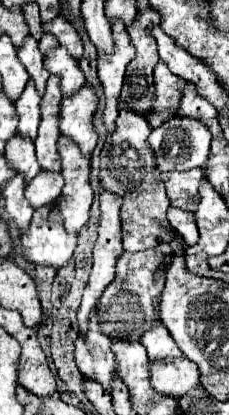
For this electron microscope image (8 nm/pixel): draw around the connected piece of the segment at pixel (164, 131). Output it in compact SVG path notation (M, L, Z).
M174 116L168 122L164 122L160 128L152 130L148 142L158 158L160 172L172 172L172 170L186 172L192 168L204 168L206 158L210 154L210 130L198 118Z

